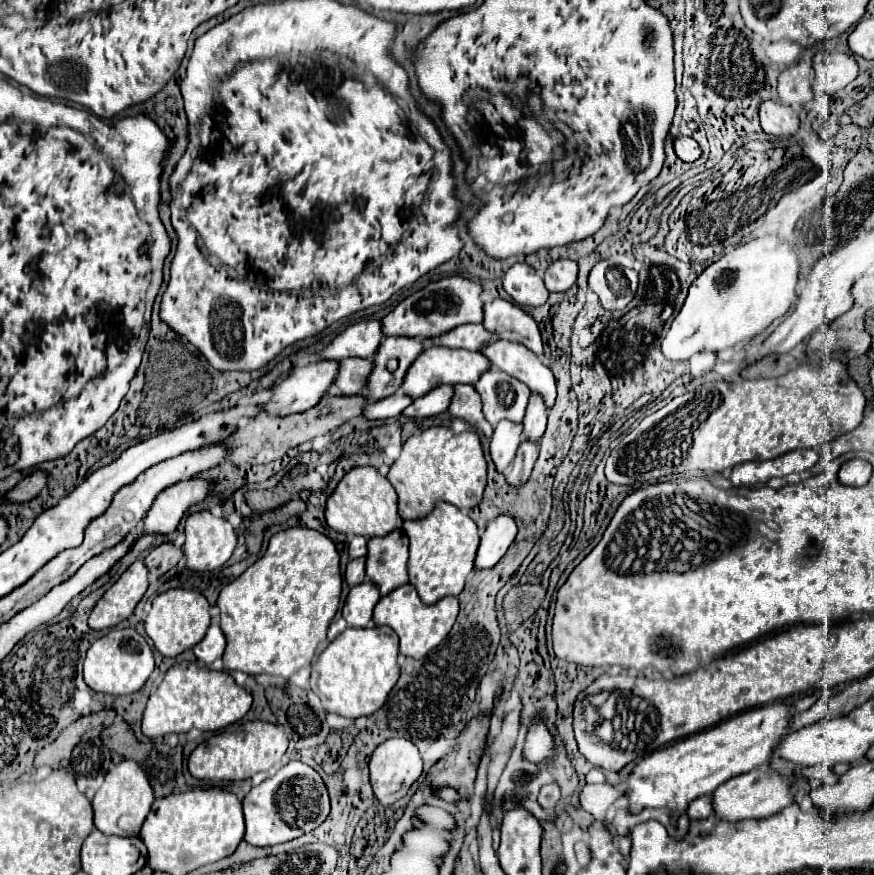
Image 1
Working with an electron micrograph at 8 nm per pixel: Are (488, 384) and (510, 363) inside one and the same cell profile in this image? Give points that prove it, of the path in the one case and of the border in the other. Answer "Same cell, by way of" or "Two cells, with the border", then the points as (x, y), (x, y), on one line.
Two cells, with the border (492, 366), (516, 377), (516, 380), (527, 385), (531, 393)

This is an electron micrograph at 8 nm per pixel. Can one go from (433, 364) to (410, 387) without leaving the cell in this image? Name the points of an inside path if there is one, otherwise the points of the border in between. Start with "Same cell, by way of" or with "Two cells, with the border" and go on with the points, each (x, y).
Same cell, by way of (421, 373)

